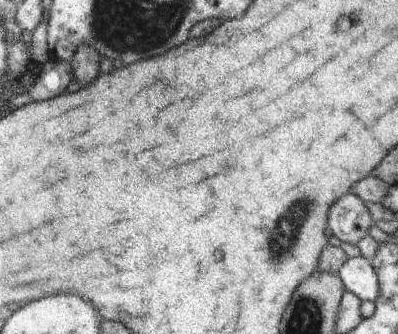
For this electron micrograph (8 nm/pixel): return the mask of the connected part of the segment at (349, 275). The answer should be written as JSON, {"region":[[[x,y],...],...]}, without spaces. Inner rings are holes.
{"region":[[[363,256],[348,258],[338,271],[344,289],[356,295],[362,302],[379,297],[379,282],[374,266]]]}

